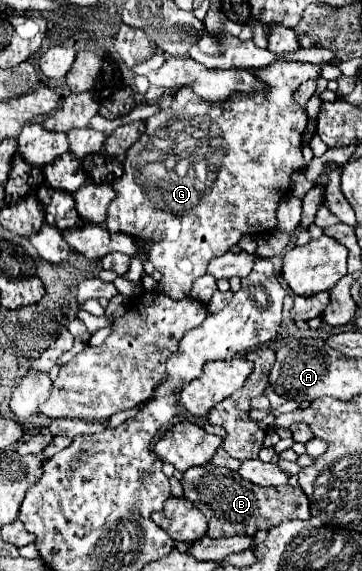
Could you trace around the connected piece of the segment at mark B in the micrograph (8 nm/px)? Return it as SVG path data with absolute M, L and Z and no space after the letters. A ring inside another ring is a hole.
M213 463L191 467L181 479L185 499L189 499L209 523L207 535L211 539L235 537L235 535L255 535L261 529L273 529L275 525L291 519L309 519L309 501L299 487L279 485L279 487L259 487L243 481L237 471L227 467L217 467Z

